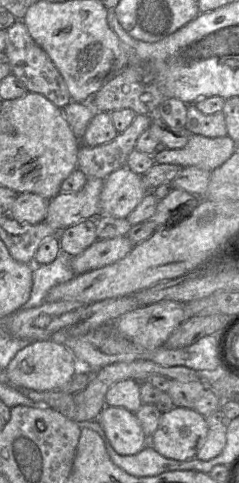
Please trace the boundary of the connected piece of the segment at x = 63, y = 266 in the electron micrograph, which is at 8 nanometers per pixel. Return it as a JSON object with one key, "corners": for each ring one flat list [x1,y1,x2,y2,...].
{"corners":[[61,251,57,258,49,264,34,264,31,294,28,301,20,309,41,306,52,287,74,278,76,274,71,268,71,258]]}

